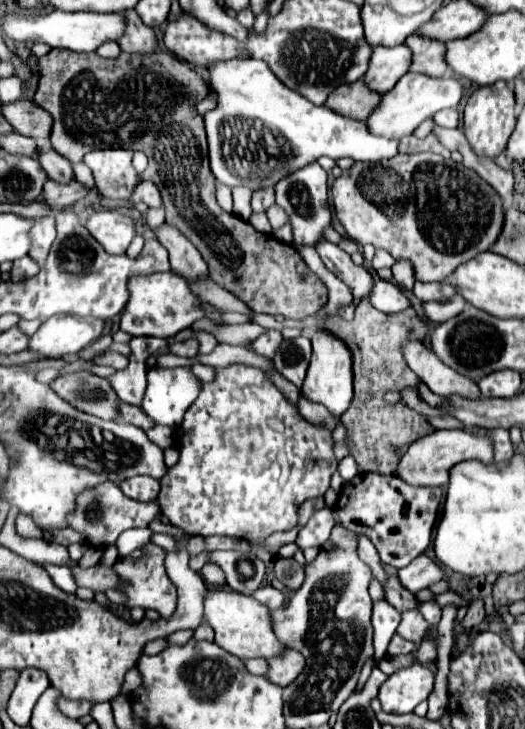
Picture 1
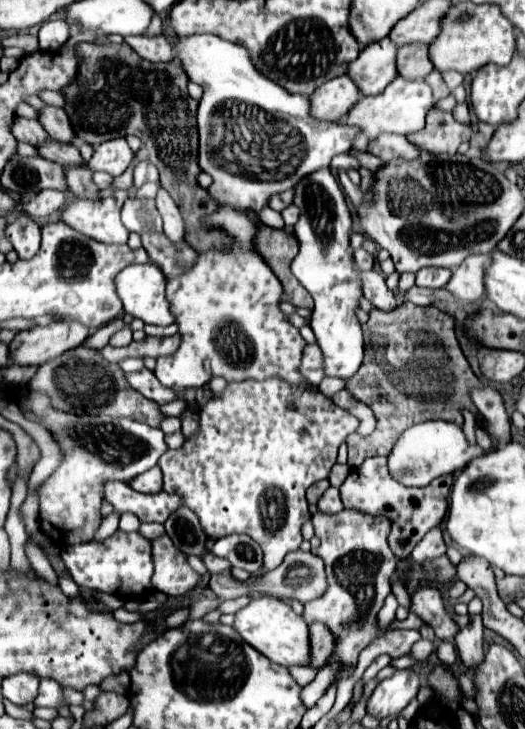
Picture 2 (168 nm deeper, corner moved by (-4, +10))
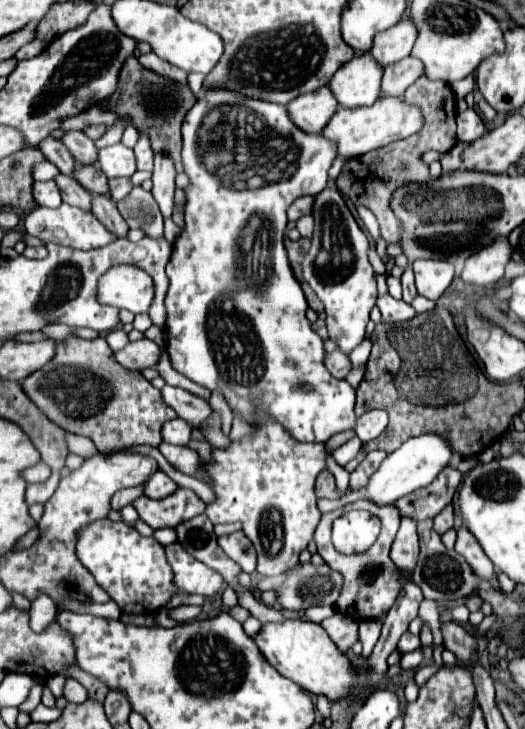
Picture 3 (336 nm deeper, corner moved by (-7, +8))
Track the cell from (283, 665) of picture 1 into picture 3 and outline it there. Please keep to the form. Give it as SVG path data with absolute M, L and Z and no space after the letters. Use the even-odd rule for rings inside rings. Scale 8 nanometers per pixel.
M340 611L330 619L324 619L320 625L342 653L346 653L358 641L358 621L348 619L348 615L340 615Z

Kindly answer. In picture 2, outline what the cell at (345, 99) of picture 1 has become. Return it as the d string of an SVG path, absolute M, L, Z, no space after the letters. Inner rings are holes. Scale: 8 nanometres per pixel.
M349 75L335 77L321 85L309 99L311 99L311 115L321 119L343 119L347 117L349 109L359 101L361 91L353 83Z

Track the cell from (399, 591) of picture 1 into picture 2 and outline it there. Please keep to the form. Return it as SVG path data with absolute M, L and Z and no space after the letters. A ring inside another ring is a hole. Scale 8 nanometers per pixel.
M423 583L411 593L411 611L423 621L427 621L435 629L435 635L443 641L451 639L459 631L459 627L445 611L441 591L433 585Z

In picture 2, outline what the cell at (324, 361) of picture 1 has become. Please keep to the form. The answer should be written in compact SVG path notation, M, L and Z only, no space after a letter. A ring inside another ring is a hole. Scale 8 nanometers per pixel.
M329 167L303 177L295 185L293 203L301 211L299 221L293 229L301 249L291 263L291 271L297 281L313 295L315 301L311 329L323 351L325 375L347 381L359 371L363 361L363 333L361 323L355 315L355 309L359 307L359 297L363 293L349 249L351 213L345 203L345 195Z

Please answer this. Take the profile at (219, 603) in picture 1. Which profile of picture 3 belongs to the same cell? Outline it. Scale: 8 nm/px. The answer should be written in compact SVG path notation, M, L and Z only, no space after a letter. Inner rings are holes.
M290 619L284 623L266 623L262 631L254 637L260 653L268 659L268 663L282 673L284 677L292 679L298 687L314 695L324 695L328 701L338 703L350 697L356 679L356 667L352 661L332 645L328 633L318 625L302 619Z

